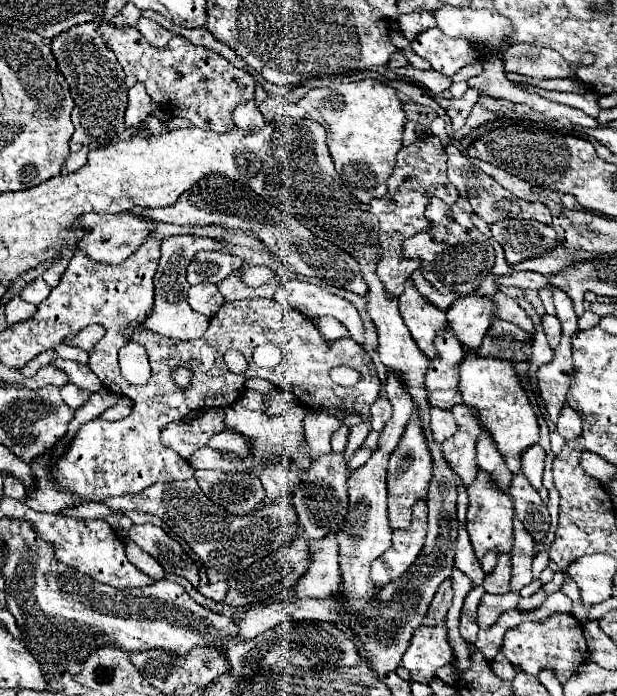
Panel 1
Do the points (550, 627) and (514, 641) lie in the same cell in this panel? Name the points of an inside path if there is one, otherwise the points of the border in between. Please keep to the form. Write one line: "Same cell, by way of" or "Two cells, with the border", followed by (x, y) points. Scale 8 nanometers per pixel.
Same cell, by way of (534, 639)

